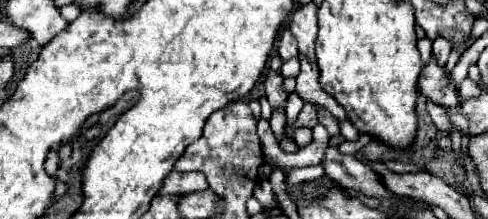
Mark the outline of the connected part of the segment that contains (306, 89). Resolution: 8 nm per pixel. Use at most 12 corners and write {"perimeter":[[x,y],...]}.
{"perimeter":[[300,58],[296,92],[324,106],[339,121],[345,110],[318,84],[318,66]]}

